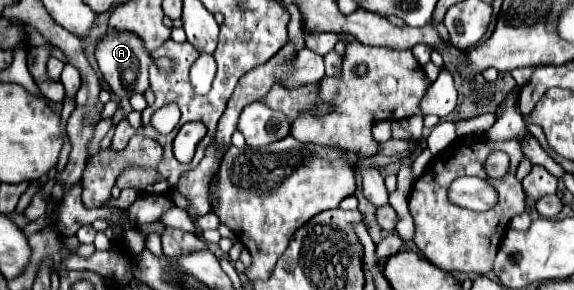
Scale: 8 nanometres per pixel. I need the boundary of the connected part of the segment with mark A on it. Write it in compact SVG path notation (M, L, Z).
M108 31L96 45L96 61L116 97L130 97L132 93L144 93L148 89L148 65L152 57L138 35L130 31Z

